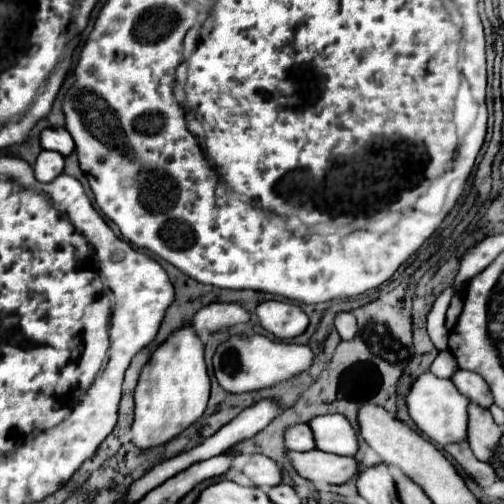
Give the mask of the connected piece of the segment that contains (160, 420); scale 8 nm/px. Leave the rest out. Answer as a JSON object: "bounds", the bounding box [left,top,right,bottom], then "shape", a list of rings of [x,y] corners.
{"bounds":[131,326,209,450],"shape":[[[189,326],[171,334],[167,342],[153,352],[149,364],[143,368],[135,390],[135,422],[131,428],[131,442],[141,450],[167,444],[187,426],[195,424],[199,416],[203,416],[207,402],[209,376],[203,360],[203,344]]]}

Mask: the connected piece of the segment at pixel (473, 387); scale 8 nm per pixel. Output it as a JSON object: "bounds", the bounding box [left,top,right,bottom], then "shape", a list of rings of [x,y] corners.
{"bounds":[453,370,493,408],"shape":[[[459,370],[453,378],[455,386],[459,388],[461,394],[465,394],[469,400],[473,400],[475,404],[483,406],[483,408],[489,408],[493,404],[493,398],[491,398],[491,390],[487,386],[487,382],[475,374],[475,372],[467,372],[467,370]]]}

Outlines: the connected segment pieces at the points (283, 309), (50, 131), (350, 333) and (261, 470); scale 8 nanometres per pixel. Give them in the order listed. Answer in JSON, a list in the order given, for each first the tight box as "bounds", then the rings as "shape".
[{"bounds":[255,300,309,340],"shape":[[[269,300],[269,302],[259,304],[255,312],[261,320],[261,326],[279,340],[301,336],[309,326],[309,318],[293,302]]]},{"bounds":[41,126,73,156],"shape":[[[61,126],[45,128],[41,132],[41,148],[43,150],[55,150],[55,152],[59,152],[63,156],[69,156],[73,152],[73,138]]]},{"bounds":[335,312,359,340],"shape":[[[351,312],[337,314],[337,318],[335,318],[335,328],[337,328],[341,340],[351,340],[351,338],[355,338],[355,334],[357,334],[357,330],[359,330],[359,328],[357,328],[357,322],[355,322],[355,316],[353,316]]]},{"bounds":[243,454,283,488],"shape":[[[253,454],[247,458],[245,466],[243,466],[243,472],[255,482],[255,486],[259,488],[271,488],[271,486],[277,486],[283,482],[283,476],[281,476],[281,466],[263,456],[263,454]]]}]

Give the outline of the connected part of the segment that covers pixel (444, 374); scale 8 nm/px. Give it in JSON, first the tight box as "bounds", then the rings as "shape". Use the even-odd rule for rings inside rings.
{"bounds":[431,352,459,378],"shape":[[[439,352],[439,356],[431,364],[431,372],[439,378],[451,378],[457,370],[459,370],[459,366],[457,366],[451,352]]]}

